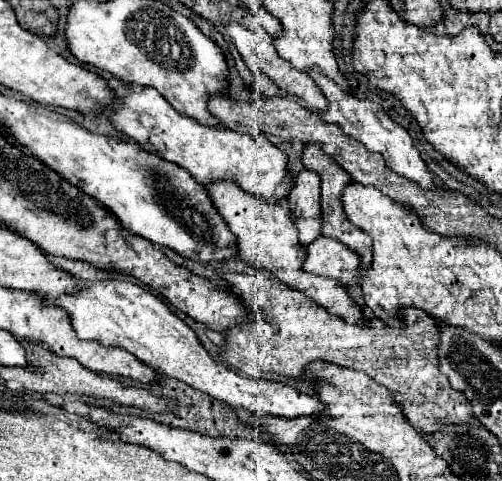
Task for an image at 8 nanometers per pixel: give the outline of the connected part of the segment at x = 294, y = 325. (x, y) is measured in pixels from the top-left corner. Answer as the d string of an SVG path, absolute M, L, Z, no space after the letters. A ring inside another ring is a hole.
M260 271L260 273L256 273L256 275L238 275L238 273L224 273L222 275L226 281L228 281L228 285L230 285L230 289L236 293L238 298L240 298L249 312L252 312L253 320L252 323L242 323L242 325L236 325L236 327L232 327L230 331L226 331L226 345L222 347L222 357L226 359L226 363L230 363L230 365L234 365L238 371L242 371L246 375L250 375L250 377L259 378L273 378L274 375L278 375L278 377L288 377L288 379L296 379L296 381L306 381L308 377L306 377L306 369L308 369L308 365L312 363L312 361L316 361L316 359L322 359L322 361L326 361L326 363L334 363L334 365L340 365L340 367L348 367L348 369L358 369L358 371L364 371L364 373L368 373L374 381L378 381L380 385L384 385L384 387L388 387L390 391L392 391L392 397L396 399L396 403L398 405L402 405L402 409L404 409L404 415L406 415L406 419L410 421L410 425L414 425L414 429L416 431L420 431L420 433L426 433L426 435L432 435L432 433L436 433L438 429L440 429L440 425L470 425L470 421L472 421L472 417L474 417L474 413L472 413L472 405L468 403L468 399L464 397L464 393L460 393L460 391L454 391L452 387L450 387L450 381L448 381L448 377L446 375L442 375L440 373L440 369L438 369L438 327L436 327L436 321L426 313L426 311L422 311L422 309L402 309L402 317L406 319L406 327L404 329L392 329L390 325L386 325L386 323L380 323L378 319L372 319L370 321L370 325L368 327L360 327L360 325L350 325L350 323L346 323L344 319L340 319L340 317L336 317L336 315L330 315L324 307L320 307L320 305L316 305L312 299L308 299L304 293L300 293L300 291L294 291L294 289L290 289L290 287L286 287L286 285L282 285L280 281L276 281L276 279L266 279L266 275Z

